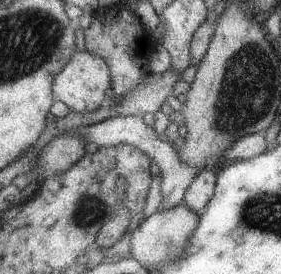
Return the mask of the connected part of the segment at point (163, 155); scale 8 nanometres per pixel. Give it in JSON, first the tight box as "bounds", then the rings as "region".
{"bounds":[63,116,198,211],"region":[[[114,116],[107,120],[95,123],[91,126],[74,128],[66,130],[63,134],[72,134],[77,132],[82,136],[82,140],[89,143],[95,143],[98,147],[112,147],[118,144],[130,144],[150,160],[159,166],[159,176],[161,177],[161,204],[158,211],[164,211],[182,203],[182,198],[185,189],[193,180],[193,177],[198,173],[195,167],[190,167],[188,164],[182,163],[179,160],[177,146],[170,143],[163,136],[159,136],[154,132],[149,124],[143,123],[140,116]]]}

